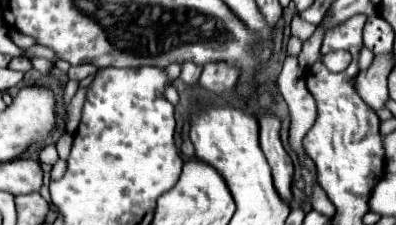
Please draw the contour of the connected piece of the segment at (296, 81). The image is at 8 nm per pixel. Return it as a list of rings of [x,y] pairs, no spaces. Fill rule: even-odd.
[[[288,57],[284,61],[282,73],[278,77],[278,85],[290,111],[290,133],[288,133],[290,147],[298,157],[306,157],[302,139],[306,137],[306,133],[316,121],[316,101],[306,87],[304,71],[298,67],[296,57]]]

